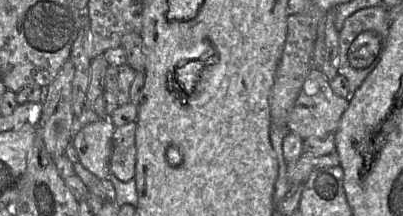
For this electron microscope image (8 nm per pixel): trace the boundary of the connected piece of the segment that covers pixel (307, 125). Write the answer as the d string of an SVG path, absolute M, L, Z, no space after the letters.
M313 68L303 83L295 104L288 115L287 128L302 139L309 137L323 138L329 134L334 134L348 104L347 99L337 96L332 91L329 81L323 73L318 68Z

